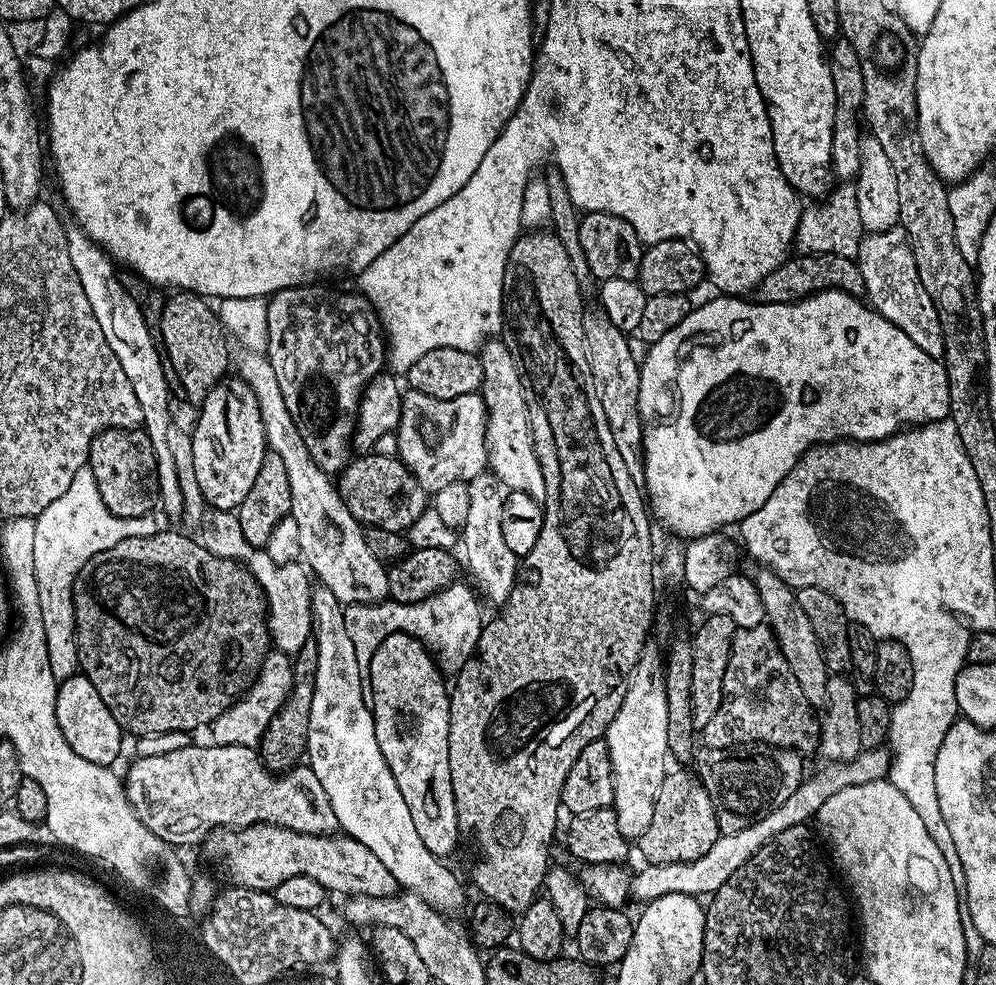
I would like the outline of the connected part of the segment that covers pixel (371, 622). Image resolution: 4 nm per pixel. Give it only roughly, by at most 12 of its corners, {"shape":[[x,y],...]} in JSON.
{"shape":[[453,582],[413,604],[350,604],[364,693],[386,636],[421,640],[441,673],[475,654],[481,601]]}

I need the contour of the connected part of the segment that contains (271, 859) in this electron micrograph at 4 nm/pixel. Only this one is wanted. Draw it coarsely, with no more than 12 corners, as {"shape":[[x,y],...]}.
{"shape":[[280,825],[212,831],[229,885],[314,878],[329,893],[390,896],[396,879],[354,838]]}

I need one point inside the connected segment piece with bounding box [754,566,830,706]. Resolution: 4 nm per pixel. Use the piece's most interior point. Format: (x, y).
(795, 637)

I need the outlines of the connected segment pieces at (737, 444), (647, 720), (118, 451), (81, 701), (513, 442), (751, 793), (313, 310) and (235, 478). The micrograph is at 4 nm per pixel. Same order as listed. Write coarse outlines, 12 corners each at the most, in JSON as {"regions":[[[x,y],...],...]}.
{"regions":[[[838,288],[647,345],[650,512],[739,525],[803,452],[949,419],[943,363]],[[645,644],[606,733],[618,830],[654,818],[667,746],[665,657]],[[108,428],[88,451],[116,516],[157,507],[156,455],[140,428]],[[94,684],[57,685],[55,718],[76,754],[115,765],[124,731]],[[503,339],[484,341],[478,395],[490,471],[543,501],[526,394]],[[700,746],[694,771],[721,833],[782,806],[806,778],[794,749]],[[359,291],[268,300],[270,366],[310,458],[350,461],[386,333]],[[245,380],[206,394],[190,437],[208,508],[250,494],[268,448]]]}

